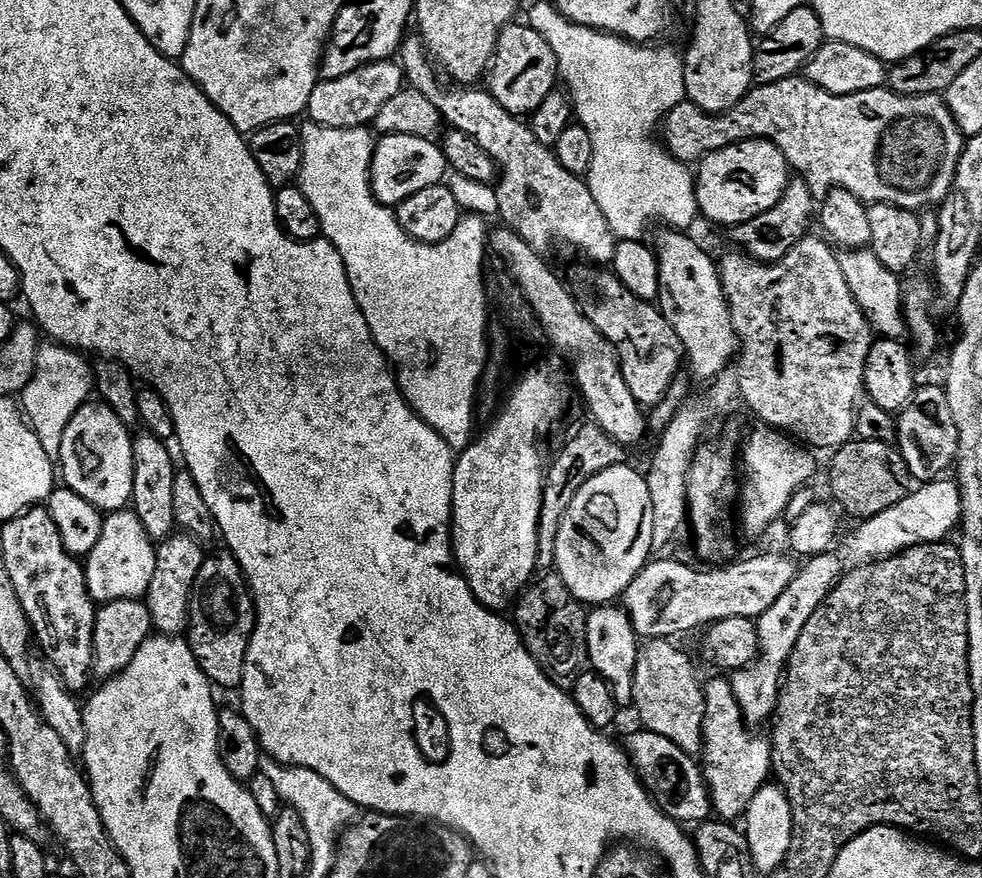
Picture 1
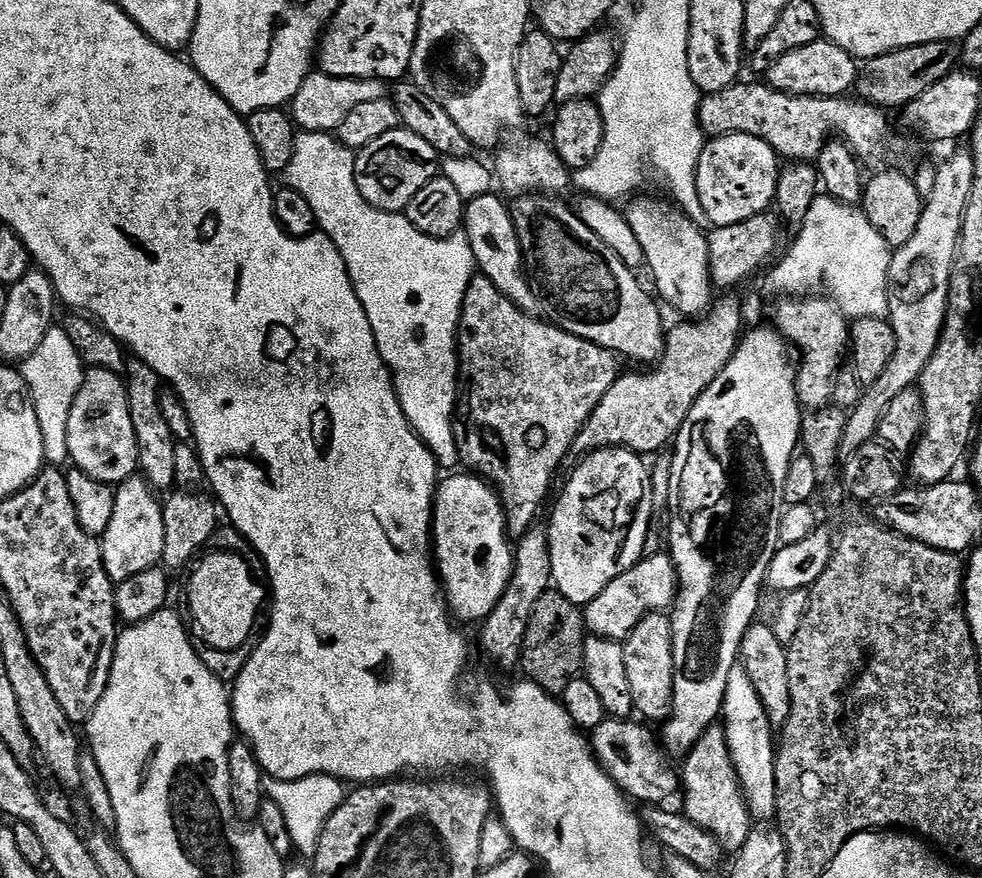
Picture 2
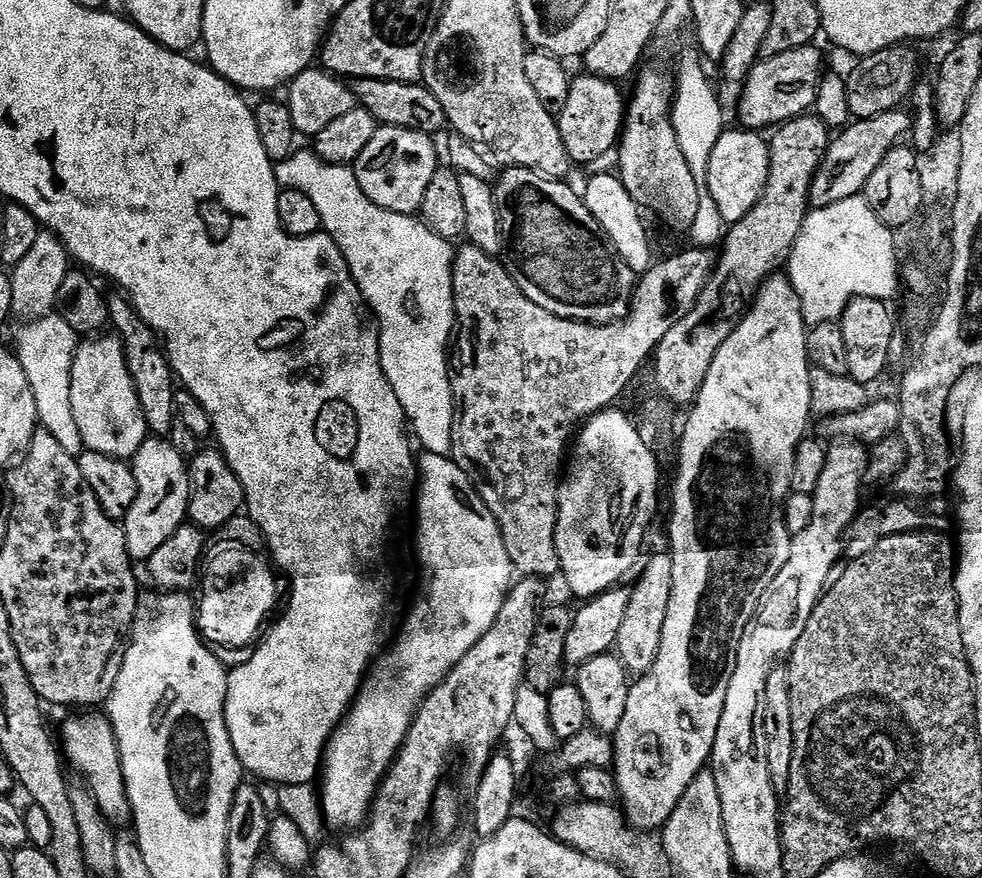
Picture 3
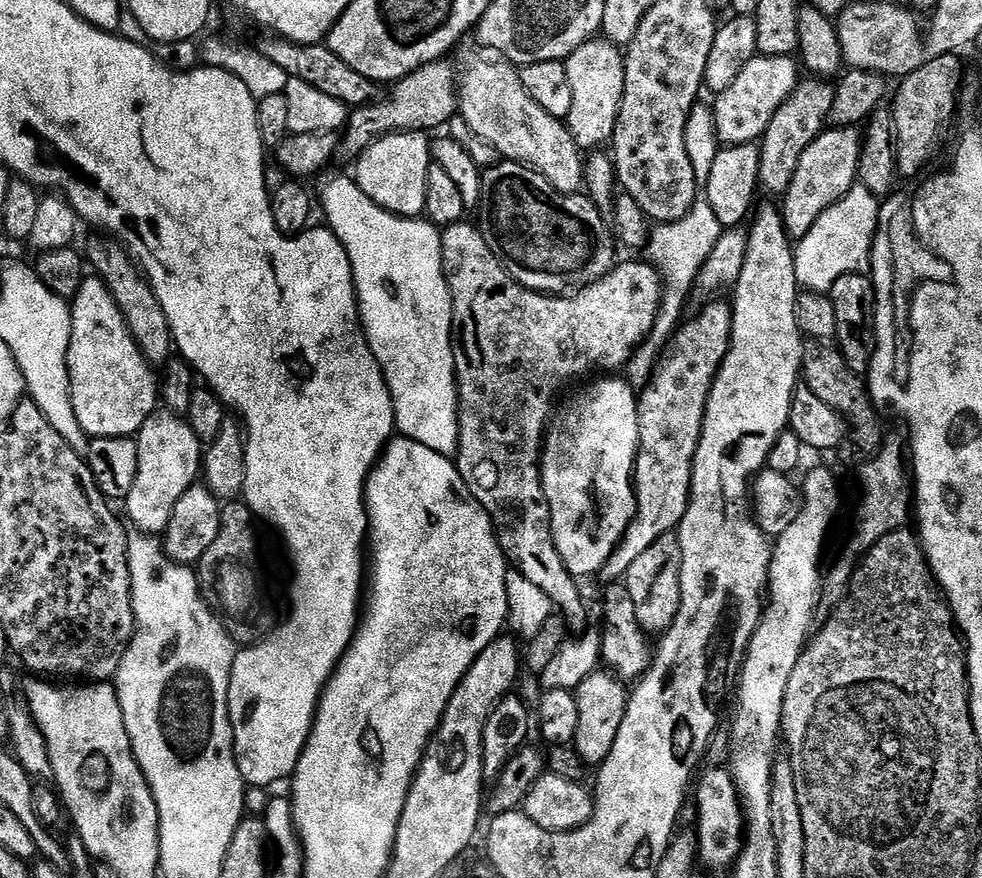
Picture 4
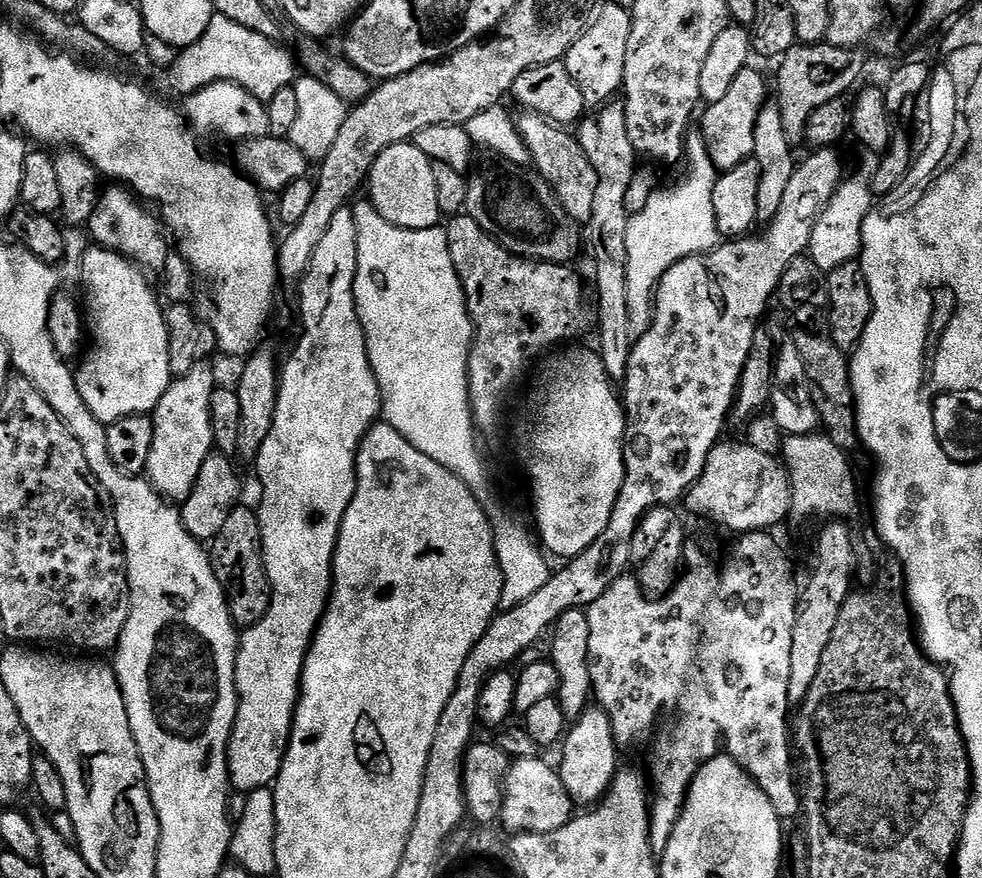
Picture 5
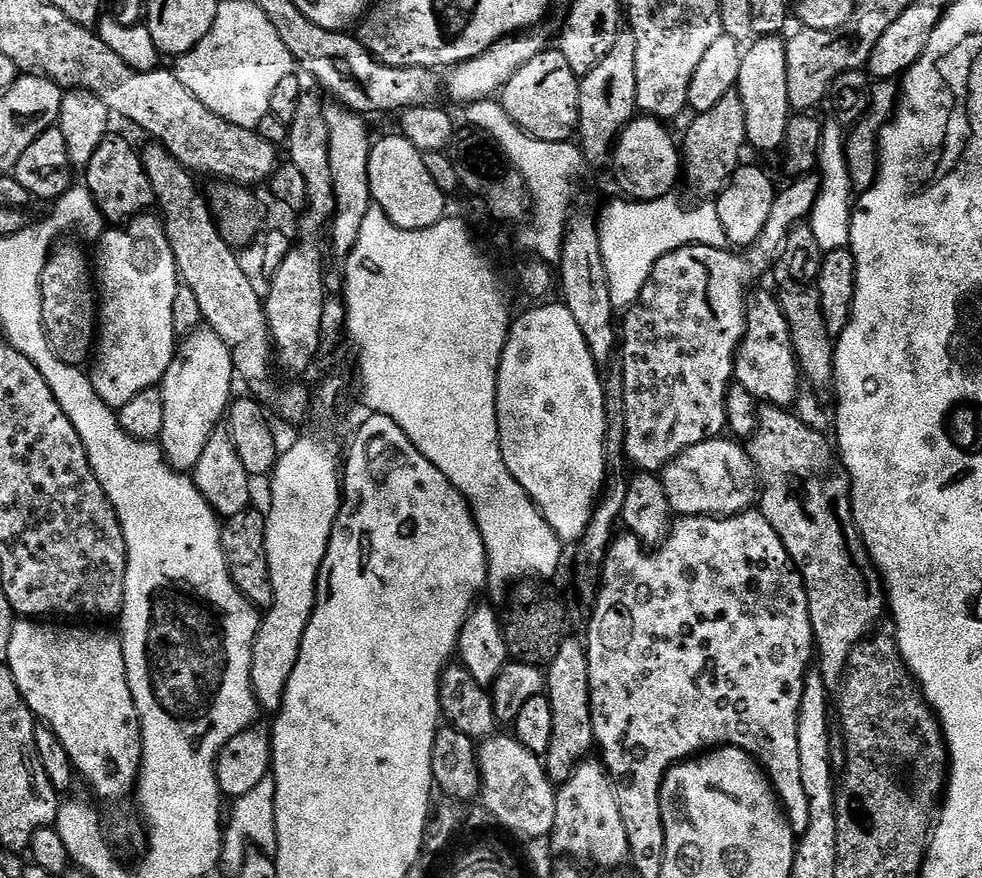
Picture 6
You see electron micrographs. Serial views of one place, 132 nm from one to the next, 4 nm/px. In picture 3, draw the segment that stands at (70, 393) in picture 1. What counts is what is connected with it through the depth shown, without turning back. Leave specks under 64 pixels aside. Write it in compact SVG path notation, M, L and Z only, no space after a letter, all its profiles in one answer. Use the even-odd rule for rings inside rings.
M59 314L44 316L41 320L34 320L23 325L24 328L16 336L14 351L20 360L22 370L26 370L26 378L30 382L30 390L34 390L36 403L36 419L54 439L66 450L66 454L79 457L85 451L82 434L78 434L78 422L74 422L74 406L70 406L70 382L72 381L72 363L76 357L78 337L70 326L66 326L64 319Z

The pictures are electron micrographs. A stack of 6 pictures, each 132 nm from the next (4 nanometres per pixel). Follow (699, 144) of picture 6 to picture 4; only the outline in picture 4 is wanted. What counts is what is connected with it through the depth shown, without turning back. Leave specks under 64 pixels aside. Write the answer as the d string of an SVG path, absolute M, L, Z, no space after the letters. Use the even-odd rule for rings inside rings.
M757 55L738 74L730 90L715 97L712 117L716 123L716 138L721 145L756 144L770 126L770 118L790 98L802 79L802 68L792 56Z

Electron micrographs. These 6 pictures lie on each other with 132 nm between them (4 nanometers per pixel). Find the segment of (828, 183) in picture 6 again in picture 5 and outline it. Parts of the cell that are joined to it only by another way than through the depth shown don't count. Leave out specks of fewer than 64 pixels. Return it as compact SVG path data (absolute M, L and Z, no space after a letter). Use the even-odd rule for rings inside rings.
M861 151L860 161L856 169L849 171L840 182L840 189L830 198L826 210L818 218L814 226L814 234L808 243L807 255L811 256L825 274L842 266L846 262L856 260L866 244L866 225L870 210L874 207L872 176L876 173L877 153Z

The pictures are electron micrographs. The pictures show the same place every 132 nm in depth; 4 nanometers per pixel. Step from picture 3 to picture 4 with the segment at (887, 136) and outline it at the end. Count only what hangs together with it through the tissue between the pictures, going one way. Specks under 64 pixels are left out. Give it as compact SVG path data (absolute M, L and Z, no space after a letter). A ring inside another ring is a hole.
M829 127L820 133L810 146L798 158L798 170L794 170L794 178L788 191L782 197L782 215L788 235L799 242L806 234L810 234L810 226L818 222L818 218L830 206L842 199L860 175L860 145L862 132L859 127Z

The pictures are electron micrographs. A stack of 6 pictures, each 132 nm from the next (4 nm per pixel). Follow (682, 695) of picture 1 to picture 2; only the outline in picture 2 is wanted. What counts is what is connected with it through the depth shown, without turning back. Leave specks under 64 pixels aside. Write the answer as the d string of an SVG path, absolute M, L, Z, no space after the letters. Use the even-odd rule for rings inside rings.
M650 612L634 626L634 630L623 641L624 653L626 654L626 678L630 681L630 698L632 707L637 713L645 716L643 719L663 722L672 714L672 695L674 694L674 650L672 649L672 622L667 615L660 612Z

